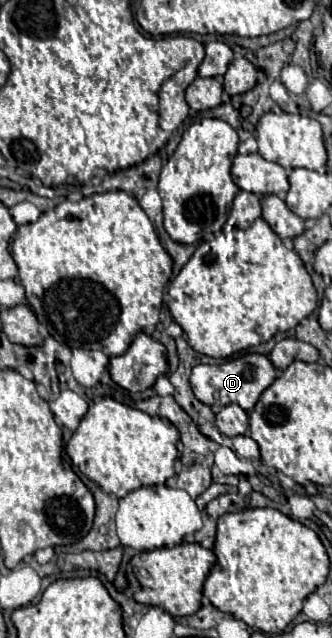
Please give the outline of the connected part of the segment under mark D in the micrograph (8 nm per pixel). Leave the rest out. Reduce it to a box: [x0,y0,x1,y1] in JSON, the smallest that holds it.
[191,354,277,410]

